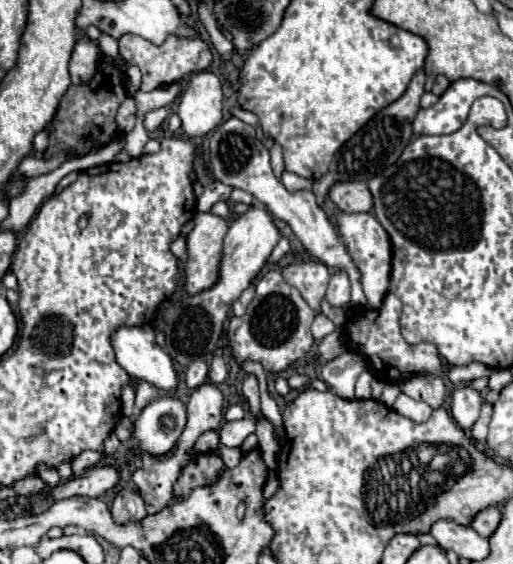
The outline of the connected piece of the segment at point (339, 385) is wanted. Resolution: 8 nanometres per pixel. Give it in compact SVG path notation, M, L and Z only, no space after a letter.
M348 349L323 365L321 379L325 380L325 384L341 398L353 400L355 398L355 394L353 394L355 380L367 368L369 368L367 358L355 350Z

